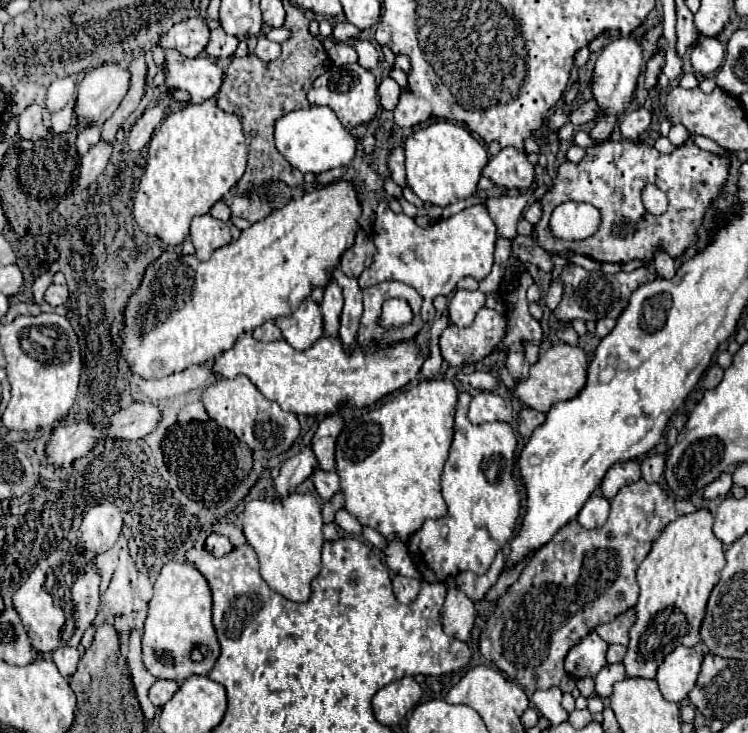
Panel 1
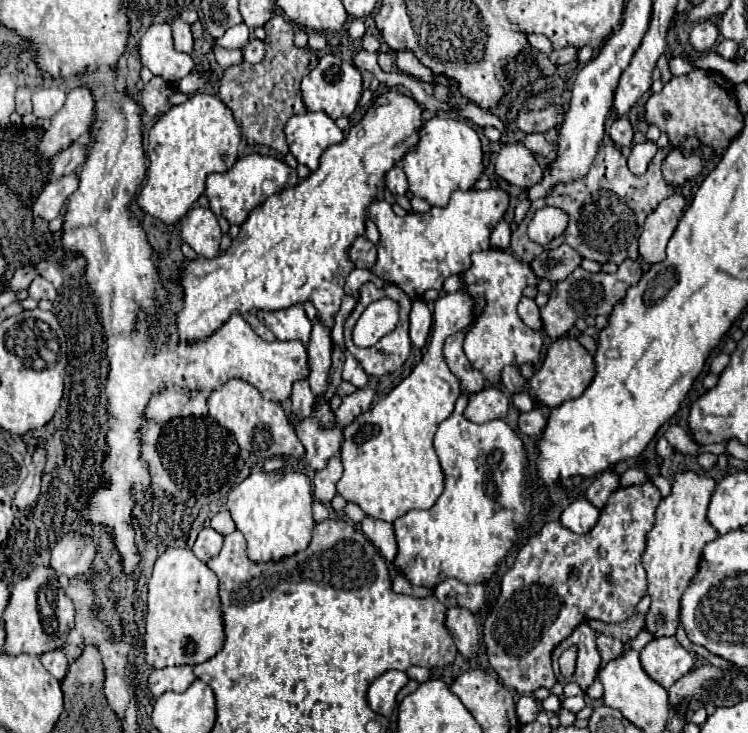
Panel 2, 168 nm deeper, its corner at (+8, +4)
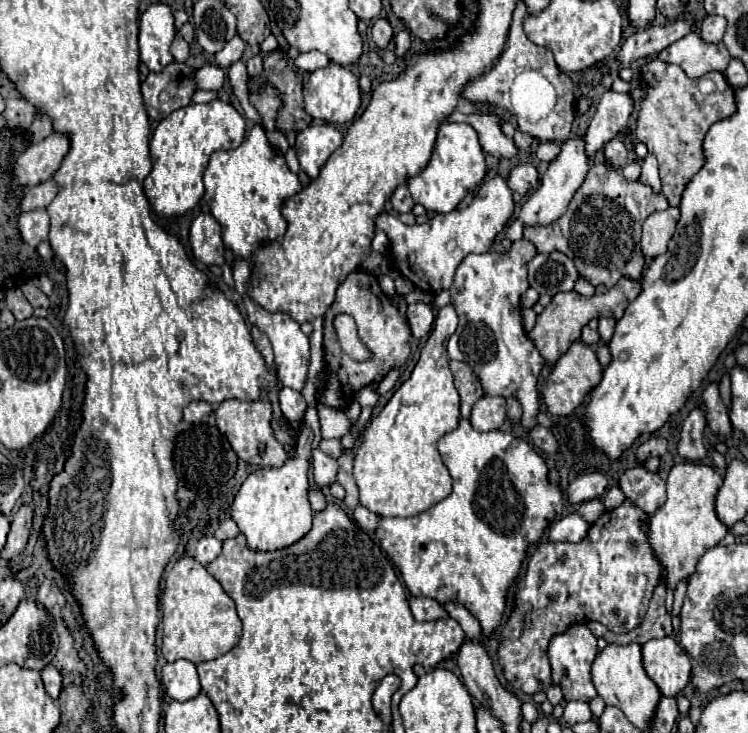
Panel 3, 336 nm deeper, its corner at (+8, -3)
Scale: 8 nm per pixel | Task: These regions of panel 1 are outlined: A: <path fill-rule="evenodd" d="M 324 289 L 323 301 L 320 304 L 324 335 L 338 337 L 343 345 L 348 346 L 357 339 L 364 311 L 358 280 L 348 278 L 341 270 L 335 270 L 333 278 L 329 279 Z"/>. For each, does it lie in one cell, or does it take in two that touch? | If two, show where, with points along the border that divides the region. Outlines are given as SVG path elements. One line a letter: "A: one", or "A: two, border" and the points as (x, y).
A: two, border (333, 277), (343, 296), (337, 327), (338, 336)

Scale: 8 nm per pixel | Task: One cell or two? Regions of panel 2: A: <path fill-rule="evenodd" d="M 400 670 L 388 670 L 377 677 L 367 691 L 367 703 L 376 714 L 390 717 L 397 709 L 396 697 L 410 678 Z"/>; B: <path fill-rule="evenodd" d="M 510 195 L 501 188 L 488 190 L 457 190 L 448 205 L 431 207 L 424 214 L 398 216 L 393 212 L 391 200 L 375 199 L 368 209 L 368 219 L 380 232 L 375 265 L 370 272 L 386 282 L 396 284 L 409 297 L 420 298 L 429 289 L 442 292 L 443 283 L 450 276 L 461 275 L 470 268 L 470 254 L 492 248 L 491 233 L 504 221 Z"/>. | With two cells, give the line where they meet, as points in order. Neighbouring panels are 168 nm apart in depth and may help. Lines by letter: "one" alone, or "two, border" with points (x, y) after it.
A: one
B: one

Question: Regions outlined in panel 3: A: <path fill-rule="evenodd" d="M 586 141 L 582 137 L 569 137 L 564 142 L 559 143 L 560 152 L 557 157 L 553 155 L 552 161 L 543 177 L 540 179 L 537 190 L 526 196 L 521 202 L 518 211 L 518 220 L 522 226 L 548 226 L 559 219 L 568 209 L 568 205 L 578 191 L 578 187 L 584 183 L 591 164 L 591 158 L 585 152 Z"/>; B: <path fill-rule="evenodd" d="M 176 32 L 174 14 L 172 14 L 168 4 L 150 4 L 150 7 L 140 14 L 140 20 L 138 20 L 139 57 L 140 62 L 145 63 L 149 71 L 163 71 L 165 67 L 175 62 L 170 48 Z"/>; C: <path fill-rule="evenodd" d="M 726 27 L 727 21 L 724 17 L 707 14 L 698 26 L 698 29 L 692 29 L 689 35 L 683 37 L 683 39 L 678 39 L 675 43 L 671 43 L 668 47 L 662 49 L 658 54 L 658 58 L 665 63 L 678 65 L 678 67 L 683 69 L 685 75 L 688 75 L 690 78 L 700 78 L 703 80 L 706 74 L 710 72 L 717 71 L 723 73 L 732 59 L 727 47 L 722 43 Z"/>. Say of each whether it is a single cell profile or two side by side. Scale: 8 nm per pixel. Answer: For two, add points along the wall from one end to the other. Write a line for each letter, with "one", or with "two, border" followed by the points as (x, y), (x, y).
A: one
B: one
C: two, border (698, 28), (699, 35), (708, 42), (721, 42)

